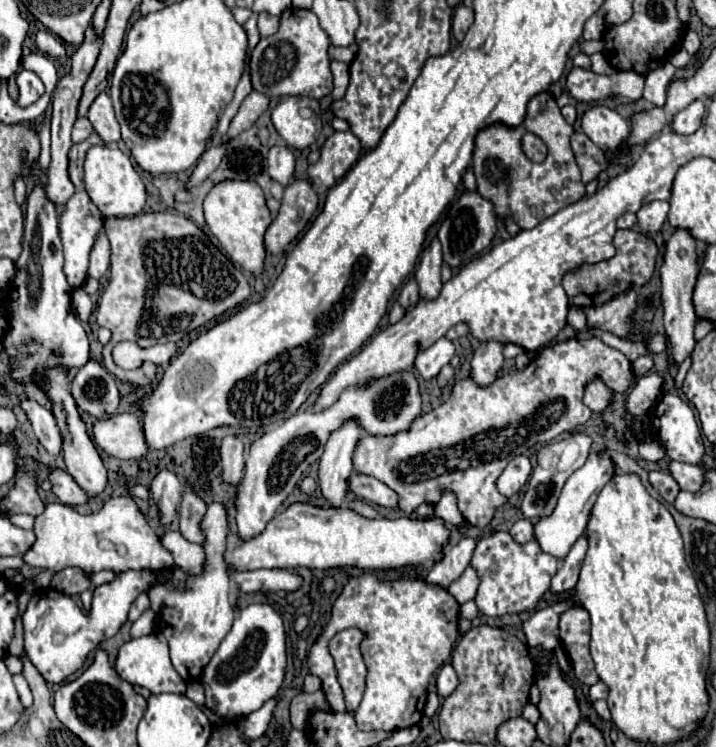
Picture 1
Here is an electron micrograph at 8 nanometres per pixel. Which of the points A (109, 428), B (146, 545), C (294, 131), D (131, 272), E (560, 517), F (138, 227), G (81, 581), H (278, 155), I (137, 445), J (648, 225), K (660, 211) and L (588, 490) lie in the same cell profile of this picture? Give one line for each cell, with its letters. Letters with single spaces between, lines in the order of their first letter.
A I
B
C
D F
E L
G
H
J K

